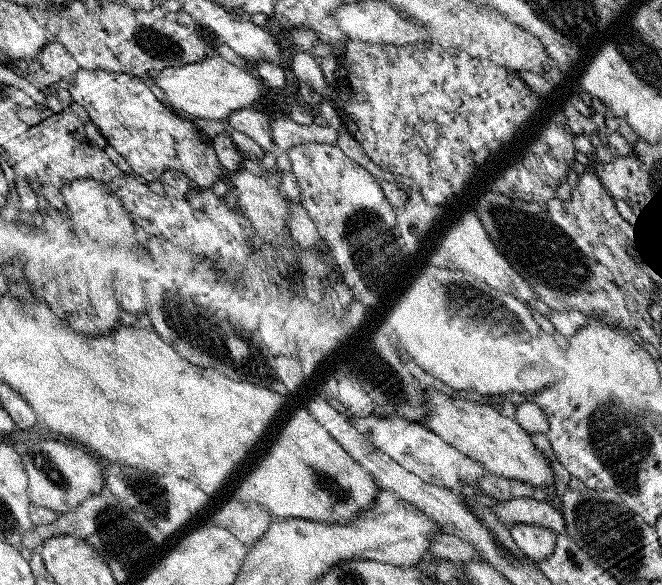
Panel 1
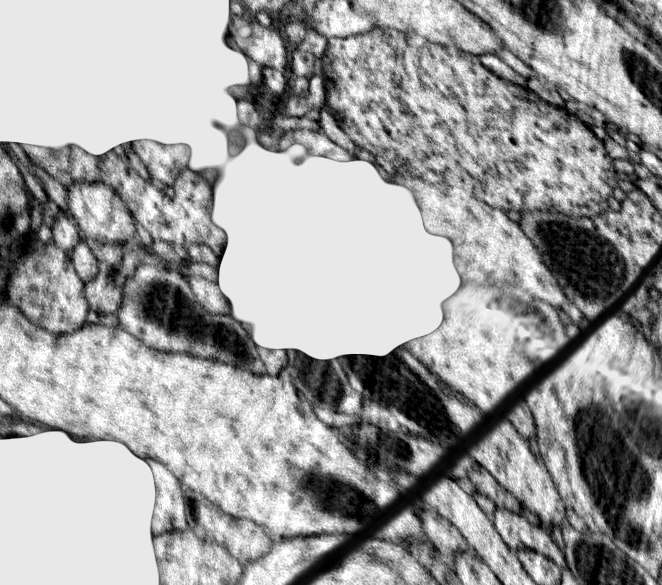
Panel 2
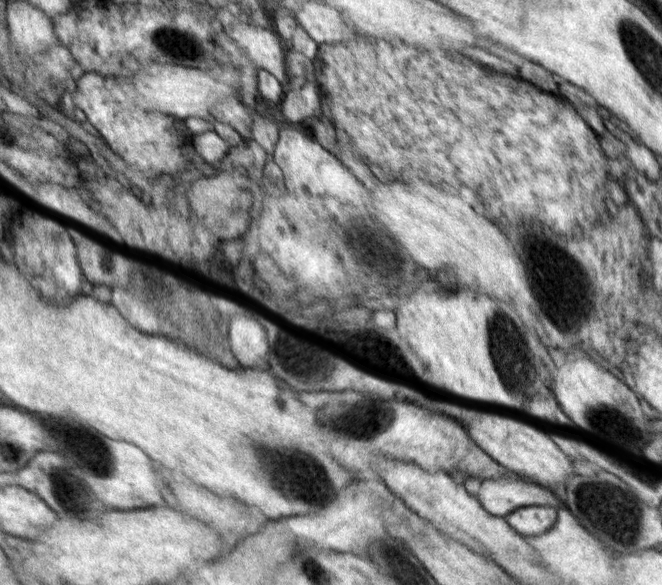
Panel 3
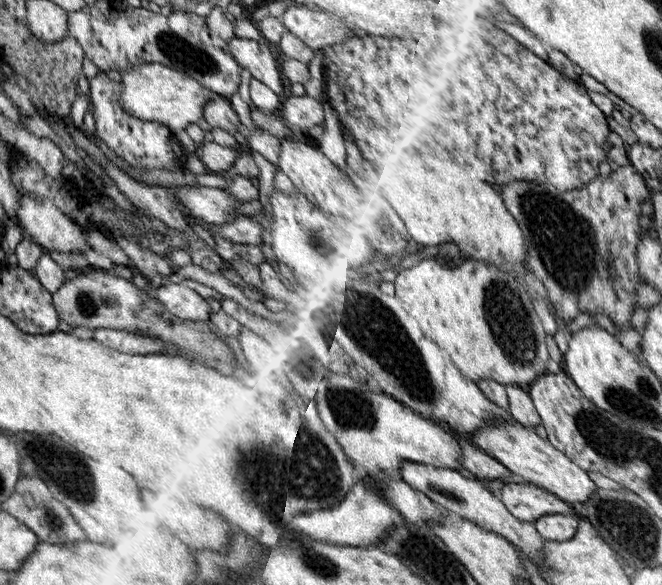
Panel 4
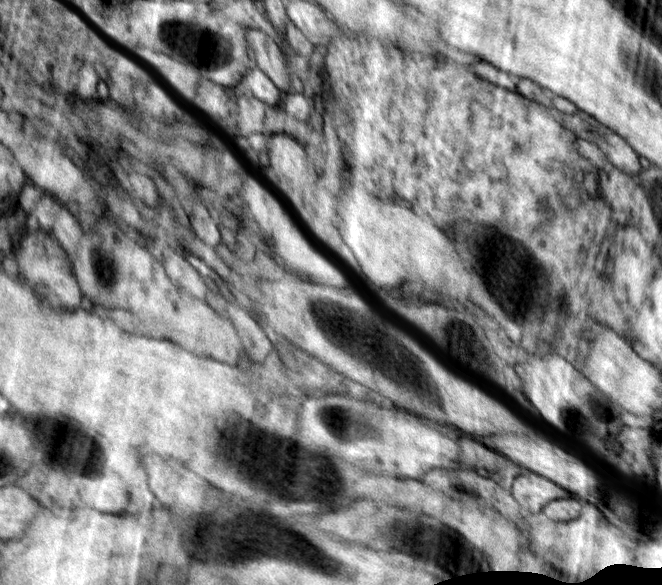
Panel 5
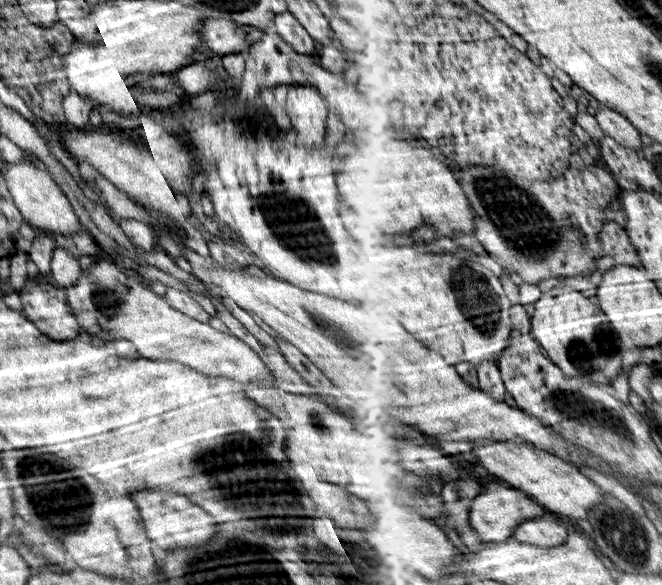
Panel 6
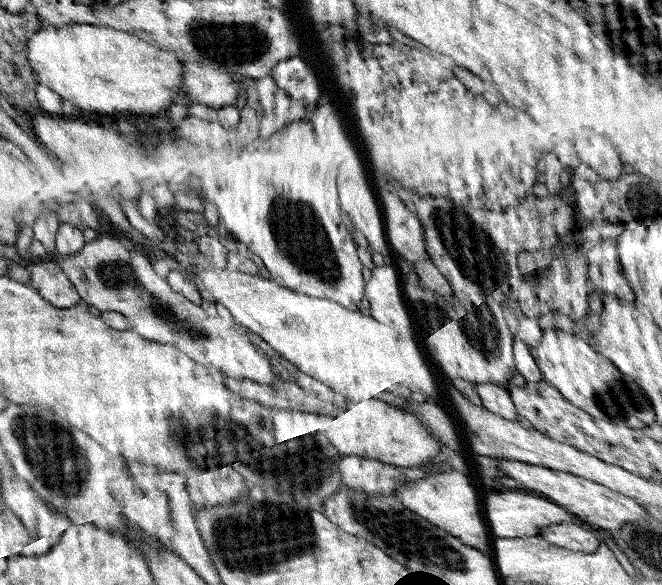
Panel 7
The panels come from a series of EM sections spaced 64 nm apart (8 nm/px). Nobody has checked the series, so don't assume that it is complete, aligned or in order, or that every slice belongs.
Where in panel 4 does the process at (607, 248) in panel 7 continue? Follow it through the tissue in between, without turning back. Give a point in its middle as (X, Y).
(651, 265)

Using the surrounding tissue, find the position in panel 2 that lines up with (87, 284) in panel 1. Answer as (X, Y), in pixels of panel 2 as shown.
(61, 295)

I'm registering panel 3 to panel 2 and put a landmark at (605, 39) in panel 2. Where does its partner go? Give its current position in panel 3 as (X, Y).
(604, 9)

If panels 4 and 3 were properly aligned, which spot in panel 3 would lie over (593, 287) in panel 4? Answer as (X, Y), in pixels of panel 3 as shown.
(579, 323)

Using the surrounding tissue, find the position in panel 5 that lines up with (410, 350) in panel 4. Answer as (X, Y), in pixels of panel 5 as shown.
(415, 362)

